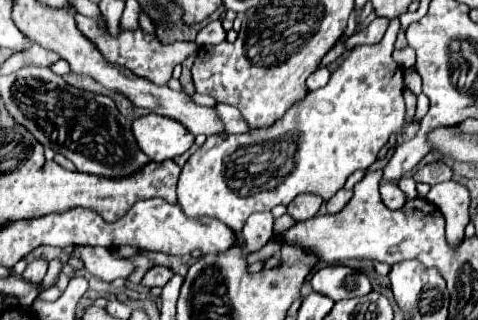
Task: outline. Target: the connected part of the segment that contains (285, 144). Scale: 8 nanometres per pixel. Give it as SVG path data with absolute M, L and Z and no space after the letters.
M392 19L378 45L356 45L344 59L344 63L332 73L328 85L310 91L306 99L292 105L284 119L276 121L272 127L254 129L244 135L208 137L206 143L194 155L190 155L190 159L182 167L178 195L184 213L188 217L216 217L232 227L232 231L242 231L246 219L252 213L270 211L276 205L288 205L300 193L316 193L324 201L328 201L338 189L344 187L346 179L354 171L368 169L376 161L378 151L388 143L392 133L396 133L398 143L404 143L406 139L416 135L420 125L414 119L406 127L406 135L402 135L406 115L402 97L404 75L402 67L392 59L398 29L400 21Z

